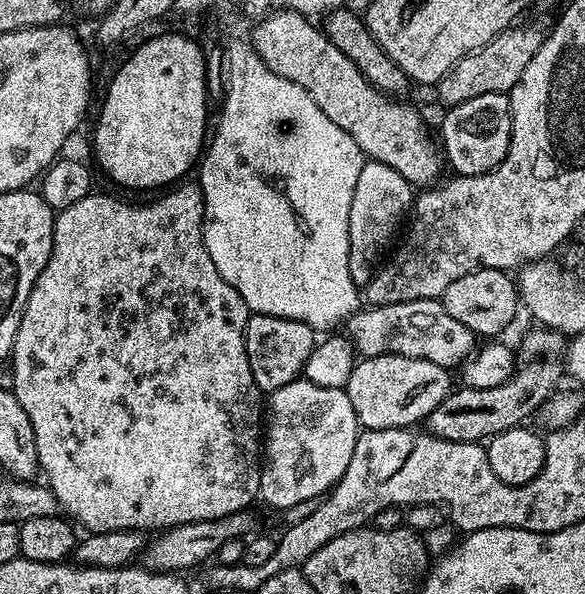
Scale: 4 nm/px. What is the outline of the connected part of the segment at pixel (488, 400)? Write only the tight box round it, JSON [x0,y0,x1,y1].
[428,326,567,442]

